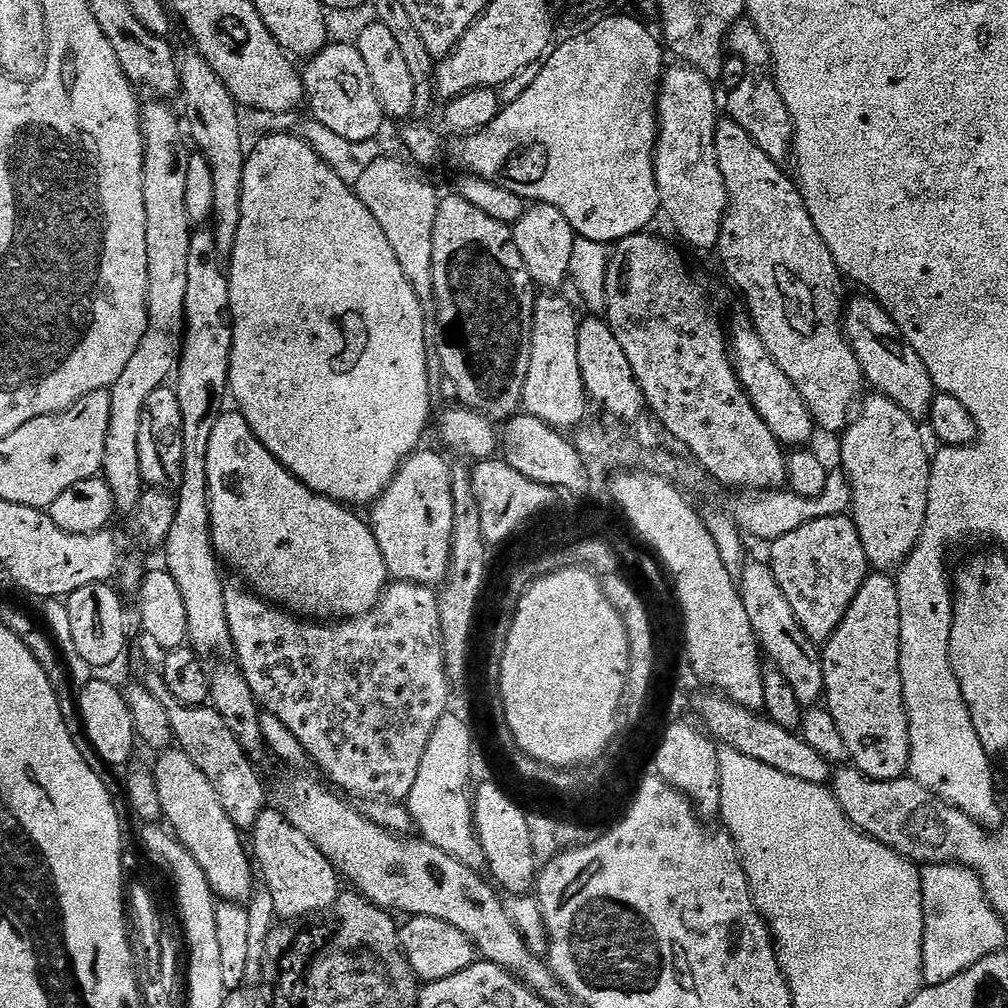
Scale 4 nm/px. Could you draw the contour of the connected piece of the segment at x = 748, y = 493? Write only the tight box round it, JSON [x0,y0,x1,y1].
[730,470,852,542]

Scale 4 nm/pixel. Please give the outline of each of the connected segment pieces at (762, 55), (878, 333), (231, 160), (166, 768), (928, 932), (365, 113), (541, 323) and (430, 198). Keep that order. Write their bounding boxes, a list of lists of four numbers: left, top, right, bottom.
[[726,18,792,162],[842,295,937,422],[176,47,246,254],[154,750,254,902],[920,863,1006,985],[302,42,386,142],[523,294,590,430],[354,154,440,306]]

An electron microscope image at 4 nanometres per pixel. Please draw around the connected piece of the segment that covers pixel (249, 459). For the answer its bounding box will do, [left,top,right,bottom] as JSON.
[206,410,389,622]

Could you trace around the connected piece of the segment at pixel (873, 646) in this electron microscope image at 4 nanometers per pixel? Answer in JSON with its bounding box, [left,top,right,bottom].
[822,574,910,780]

